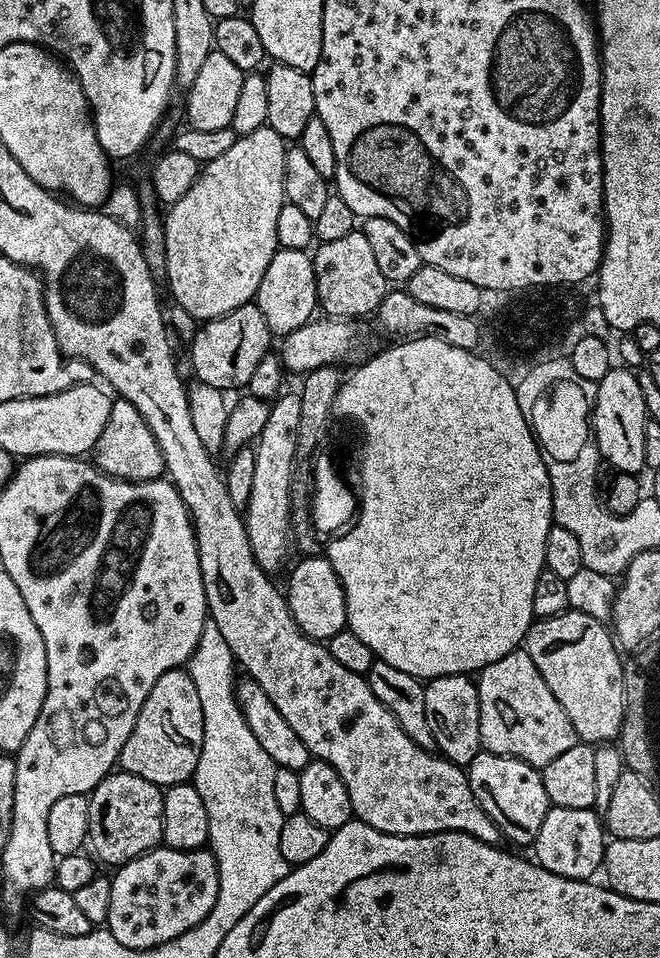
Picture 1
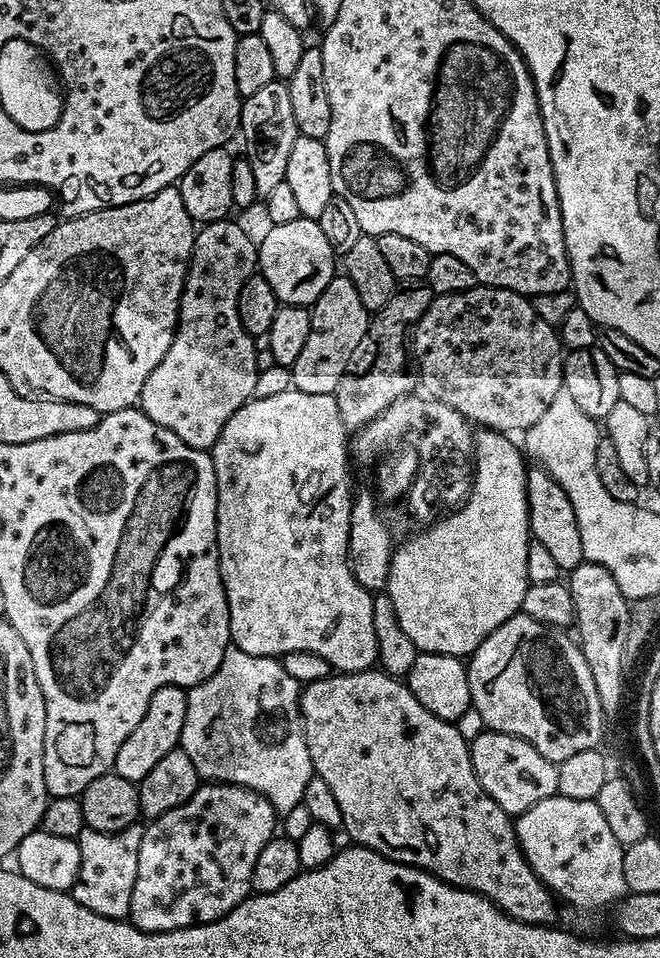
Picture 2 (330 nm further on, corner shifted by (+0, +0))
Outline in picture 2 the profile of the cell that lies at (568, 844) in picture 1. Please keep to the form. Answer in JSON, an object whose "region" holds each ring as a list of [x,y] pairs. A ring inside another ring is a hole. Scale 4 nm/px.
{"region":[[[557,794],[530,806],[530,810],[515,817],[514,823],[526,862],[530,862],[534,874],[563,903],[565,900],[572,908],[592,912],[624,899],[629,891],[624,873],[625,845],[614,838],[595,800]]]}

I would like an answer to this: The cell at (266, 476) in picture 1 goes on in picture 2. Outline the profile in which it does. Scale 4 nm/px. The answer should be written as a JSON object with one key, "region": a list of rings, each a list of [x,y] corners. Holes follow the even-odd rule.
{"region":[[[293,390],[286,394],[273,394],[271,398],[253,398],[229,418],[222,434],[218,434],[216,445],[210,449],[216,479],[216,545],[220,555],[220,577],[224,583],[230,614],[231,643],[246,654],[283,658],[294,650],[306,650],[310,654],[326,658],[326,662],[330,662],[330,666],[337,673],[366,672],[377,663],[373,593],[366,591],[358,578],[354,578],[348,561],[354,488],[348,485],[350,432],[348,436],[344,416],[345,413],[338,406],[333,394],[306,394]]]}

